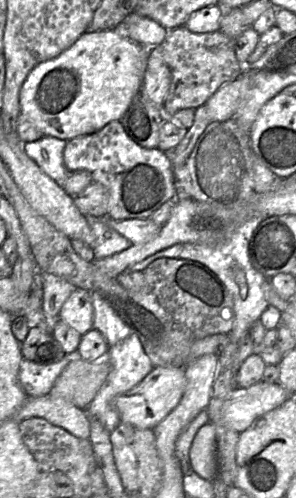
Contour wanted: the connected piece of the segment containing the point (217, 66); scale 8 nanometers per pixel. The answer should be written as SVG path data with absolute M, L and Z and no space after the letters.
M184 25L169 30L159 45L171 73L168 94L162 112L168 118L182 109L196 109L224 84L240 77L243 65L235 55L235 40L221 31L193 33Z

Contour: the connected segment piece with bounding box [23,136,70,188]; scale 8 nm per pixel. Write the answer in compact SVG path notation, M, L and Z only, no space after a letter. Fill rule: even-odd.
M44 136L23 144L26 154L61 188L70 174L63 161L66 142L53 136Z

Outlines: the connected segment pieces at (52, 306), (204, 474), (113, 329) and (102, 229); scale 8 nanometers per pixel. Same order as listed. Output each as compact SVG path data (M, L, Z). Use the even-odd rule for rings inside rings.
M43 273L43 301L41 313L48 320L58 318L63 303L77 287L50 273Z
M207 423L197 431L189 458L194 471L201 478L213 482L217 475L216 430L213 424Z
M93 292L91 297L94 309L93 328L101 332L110 346L134 333L101 294Z
M107 217L88 218L89 225L95 236L95 259L102 259L123 252L133 244L108 225L106 222Z

